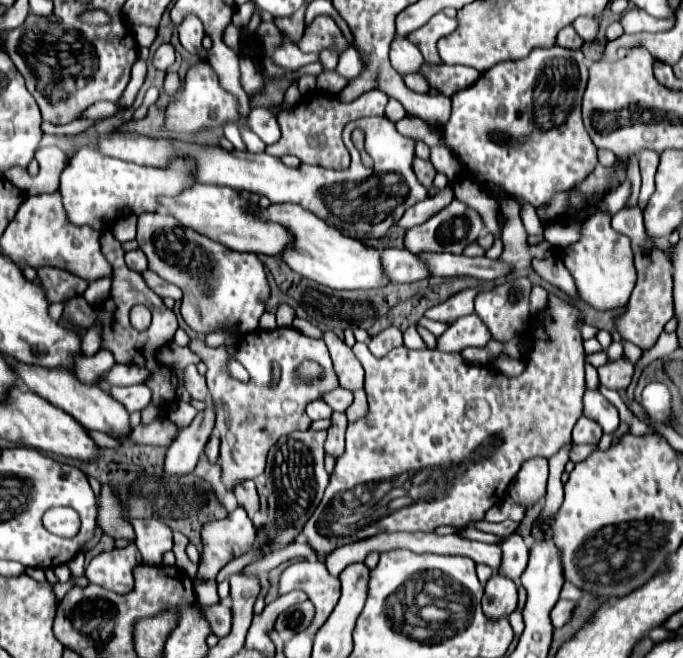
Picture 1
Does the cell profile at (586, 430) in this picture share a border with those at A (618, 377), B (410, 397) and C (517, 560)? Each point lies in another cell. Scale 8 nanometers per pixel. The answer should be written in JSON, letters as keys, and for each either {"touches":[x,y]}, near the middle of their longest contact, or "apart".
{"A":"apart","B":{"touches":[573,427]},"C":"apart"}

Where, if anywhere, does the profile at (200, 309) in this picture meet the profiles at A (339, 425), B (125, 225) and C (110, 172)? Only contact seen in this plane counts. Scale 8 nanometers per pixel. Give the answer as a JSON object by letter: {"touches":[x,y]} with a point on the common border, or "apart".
{"A":"apart","B":{"touches":[136,226]},"C":{"touches":[148,212]}}

